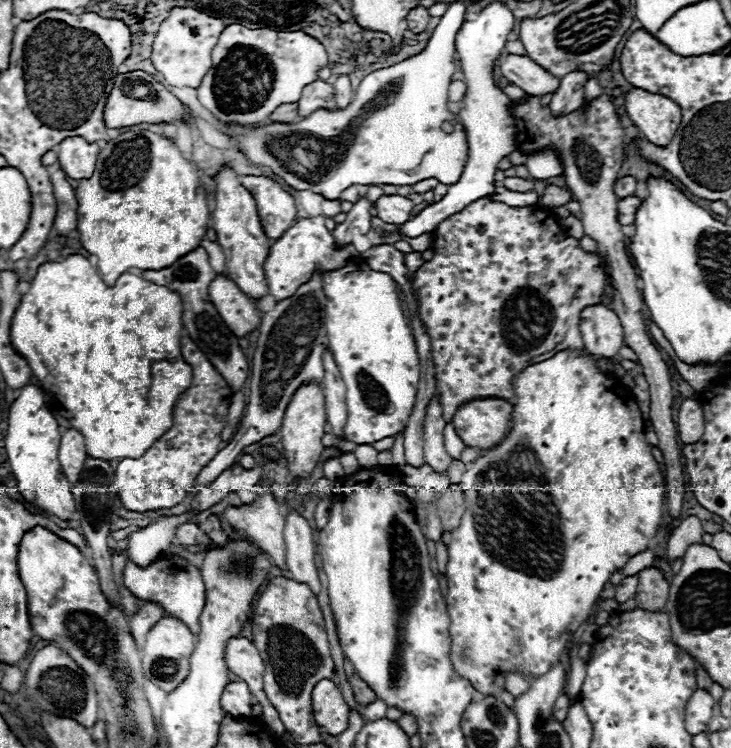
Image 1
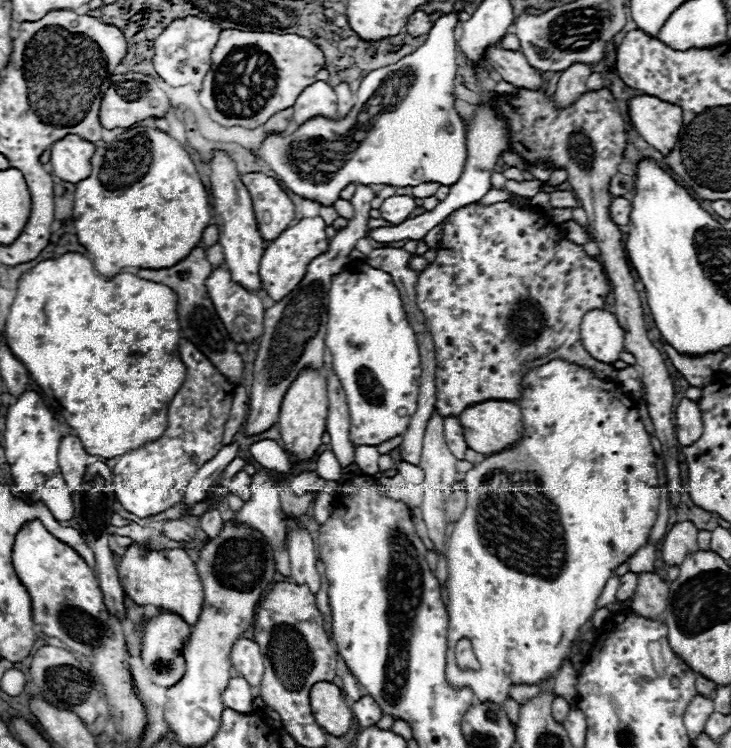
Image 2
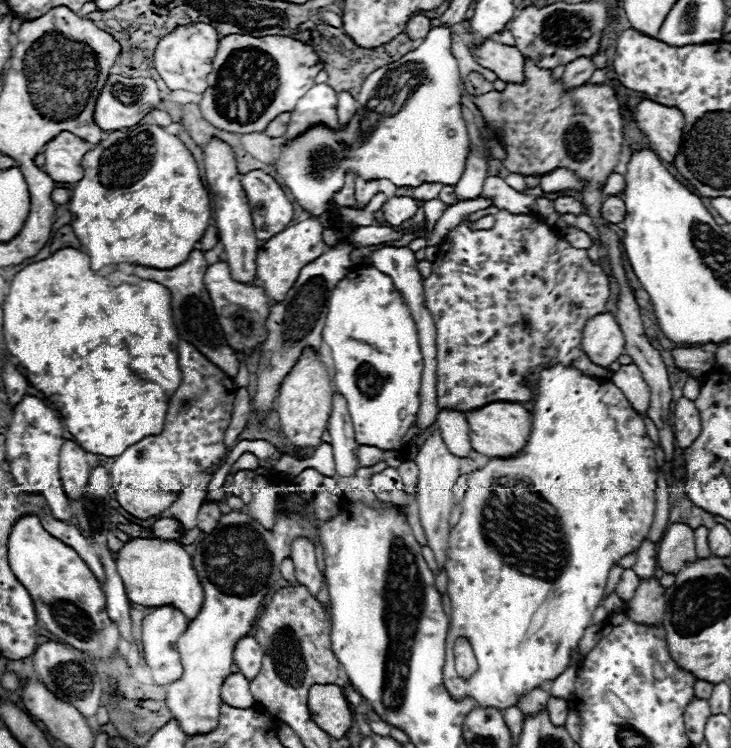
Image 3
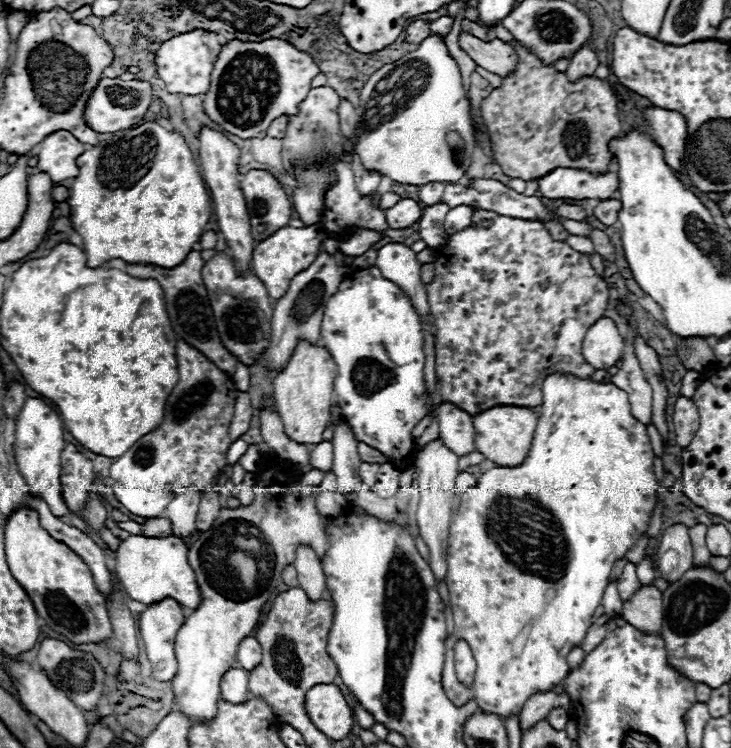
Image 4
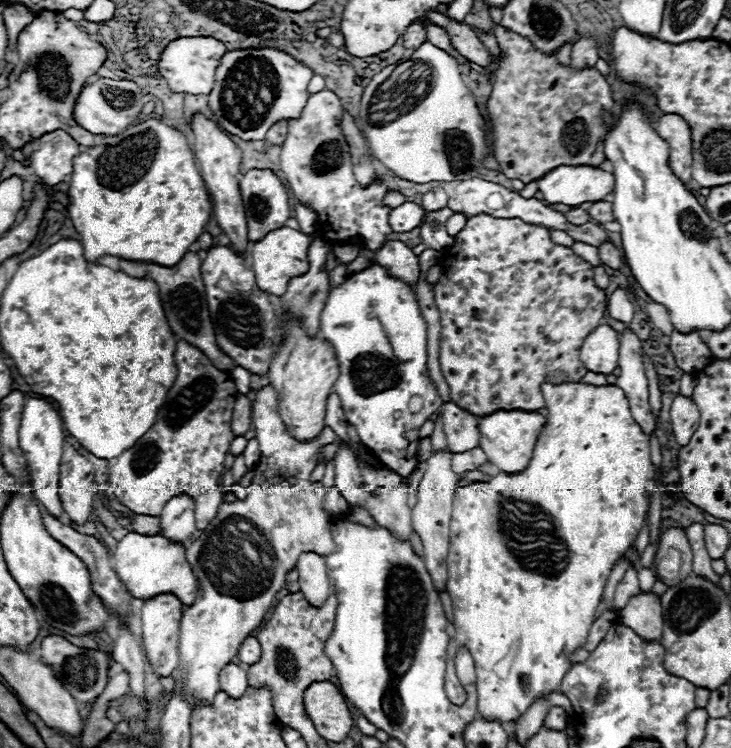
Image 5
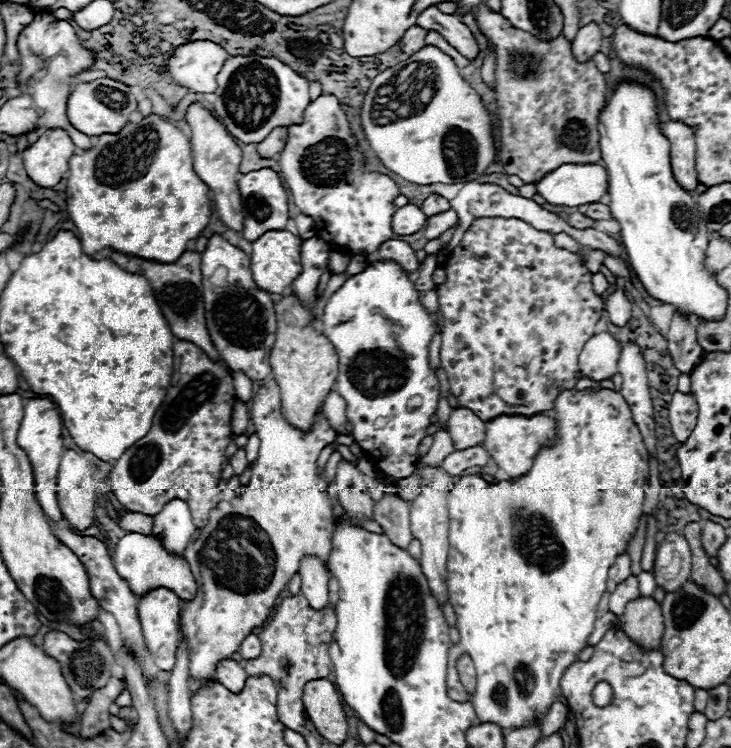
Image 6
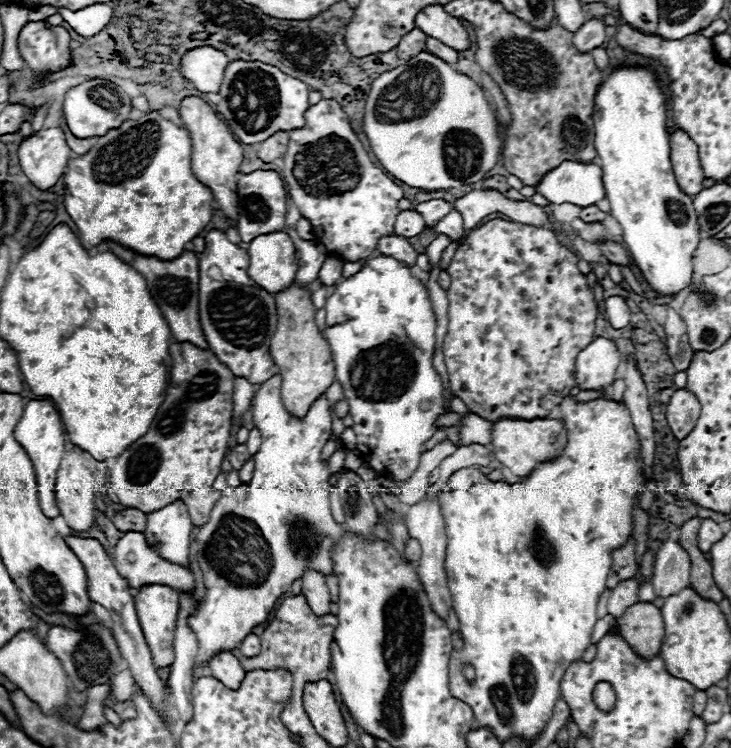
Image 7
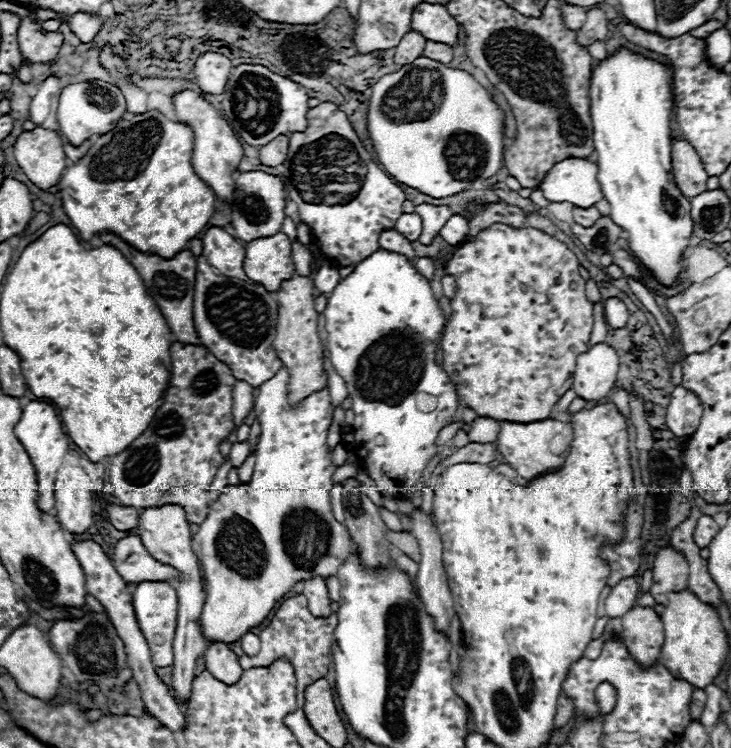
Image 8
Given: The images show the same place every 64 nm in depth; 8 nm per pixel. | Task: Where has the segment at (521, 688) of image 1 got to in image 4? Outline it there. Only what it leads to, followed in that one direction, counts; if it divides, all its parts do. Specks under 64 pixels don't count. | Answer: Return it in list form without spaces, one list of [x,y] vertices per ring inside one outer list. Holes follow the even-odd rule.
[[[536,692],[528,698],[528,702],[524,704],[522,712],[520,712],[520,728],[522,732],[526,732],[530,726],[534,726],[538,720],[546,718],[548,712],[554,706],[564,706],[566,710],[572,706],[570,698],[566,694],[558,696],[554,692]]]

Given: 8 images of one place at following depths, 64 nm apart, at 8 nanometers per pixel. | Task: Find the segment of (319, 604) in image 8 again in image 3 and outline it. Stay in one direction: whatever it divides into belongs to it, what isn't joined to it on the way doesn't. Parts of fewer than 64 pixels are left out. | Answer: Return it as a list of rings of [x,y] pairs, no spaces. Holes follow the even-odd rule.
[[[300,536],[292,542],[292,554],[290,554],[292,562],[294,562],[294,574],[296,574],[296,582],[306,586],[308,592],[312,596],[318,594],[320,586],[322,586],[322,574],[316,566],[316,552],[314,552],[314,544]]]

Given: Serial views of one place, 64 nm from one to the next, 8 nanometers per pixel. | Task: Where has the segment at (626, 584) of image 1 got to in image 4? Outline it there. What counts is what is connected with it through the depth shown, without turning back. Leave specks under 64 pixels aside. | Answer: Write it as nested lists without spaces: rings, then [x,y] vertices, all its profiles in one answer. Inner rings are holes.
[[[626,562],[624,566],[624,572],[618,580],[618,594],[622,598],[622,602],[626,602],[628,598],[632,598],[632,594],[640,588],[640,580],[636,576],[636,564],[632,562]]]

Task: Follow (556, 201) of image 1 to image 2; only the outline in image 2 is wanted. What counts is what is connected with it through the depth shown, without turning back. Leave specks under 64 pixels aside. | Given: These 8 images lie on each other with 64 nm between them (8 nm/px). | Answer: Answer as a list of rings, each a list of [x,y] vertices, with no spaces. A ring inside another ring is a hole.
[[[550,192],[550,206],[552,208],[576,208],[578,200],[572,192]]]

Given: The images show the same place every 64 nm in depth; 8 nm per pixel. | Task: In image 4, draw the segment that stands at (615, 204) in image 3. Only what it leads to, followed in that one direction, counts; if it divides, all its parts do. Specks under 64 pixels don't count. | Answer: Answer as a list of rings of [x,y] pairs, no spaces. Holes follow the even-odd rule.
[[[608,198],[604,202],[600,202],[596,208],[594,208],[594,216],[602,222],[602,224],[614,224],[618,220],[618,212],[620,212],[620,200],[614,200],[614,198]]]

